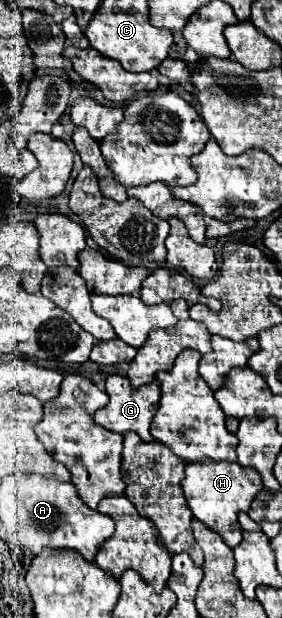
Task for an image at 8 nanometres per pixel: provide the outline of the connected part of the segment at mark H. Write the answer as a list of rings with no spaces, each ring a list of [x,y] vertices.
[[[196,463],[186,465],[186,477],[182,479],[182,491],[194,517],[206,527],[216,531],[228,547],[236,547],[242,541],[238,513],[248,511],[256,495],[262,491],[260,475],[254,469],[240,469],[236,463]]]

